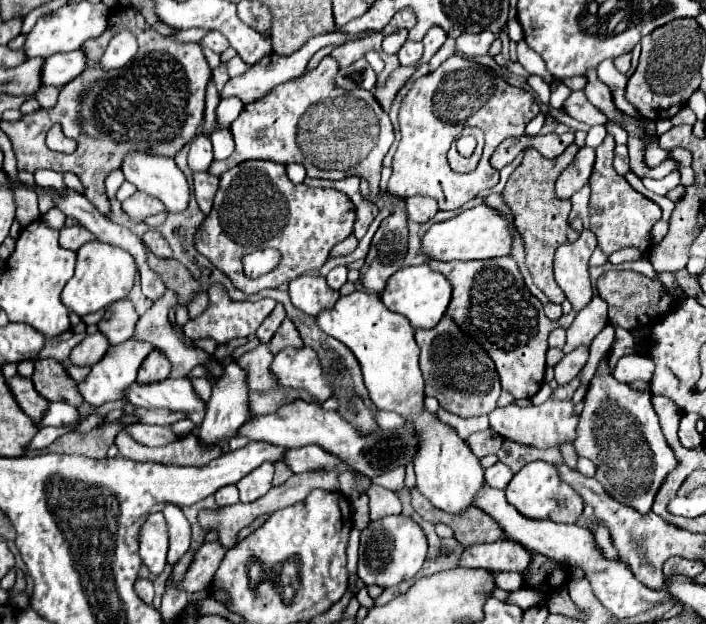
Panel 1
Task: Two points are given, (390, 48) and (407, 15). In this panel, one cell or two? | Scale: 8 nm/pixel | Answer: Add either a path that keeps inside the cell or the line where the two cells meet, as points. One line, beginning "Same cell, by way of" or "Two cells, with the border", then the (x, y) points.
Two cells, with the border (385, 36), (390, 36), (391, 34), (398, 32), (400, 29), (410, 30)

